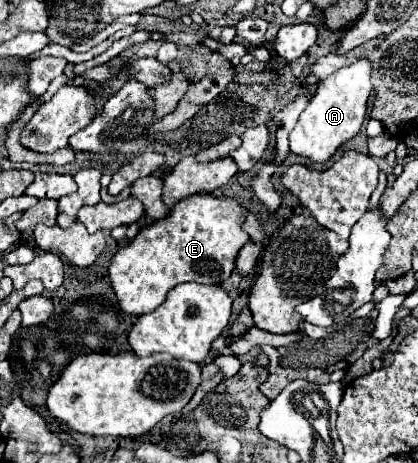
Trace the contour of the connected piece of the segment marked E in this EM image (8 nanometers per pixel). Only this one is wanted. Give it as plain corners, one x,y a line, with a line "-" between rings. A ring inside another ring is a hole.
195,194
179,200
169,216
141,228
139,234
113,256
109,266
111,286
121,310
143,316
153,312
165,300
167,290
181,282
225,282
235,270
239,250
249,242
249,234
241,228
243,220
244,209
236,199

